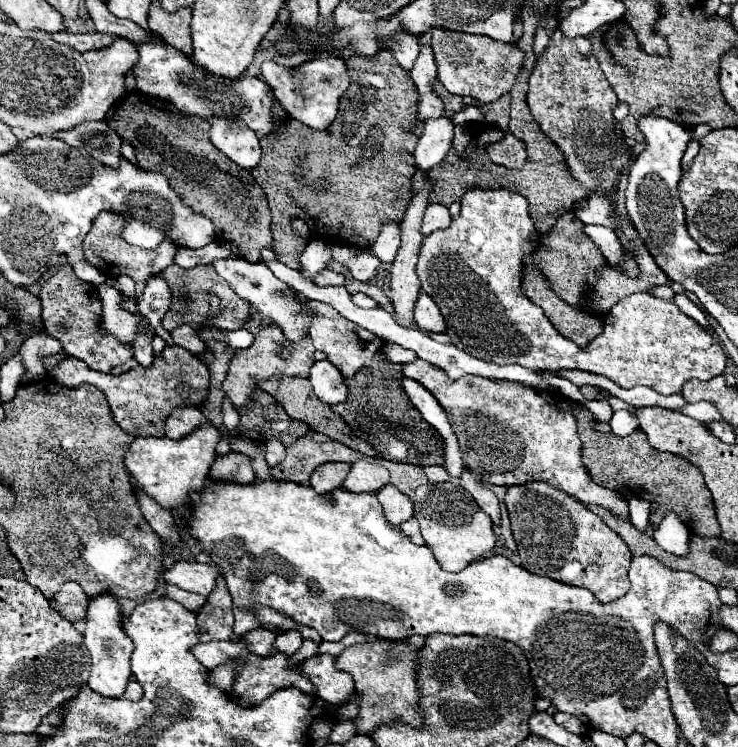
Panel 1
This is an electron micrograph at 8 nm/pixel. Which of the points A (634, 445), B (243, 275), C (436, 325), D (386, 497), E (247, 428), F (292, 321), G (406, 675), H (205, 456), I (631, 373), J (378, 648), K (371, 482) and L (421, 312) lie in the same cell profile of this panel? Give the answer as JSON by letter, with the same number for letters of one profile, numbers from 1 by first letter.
{"A":1,"B":2,"C":3,"D":4,"E":5,"F":2,"G":6,"H":7,"I":8,"J":6,"K":9,"L":3}

